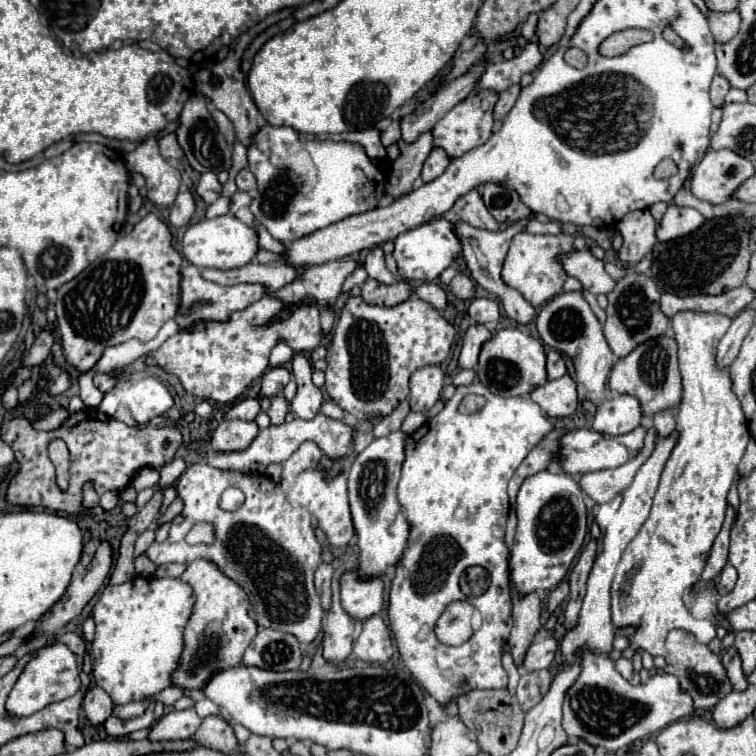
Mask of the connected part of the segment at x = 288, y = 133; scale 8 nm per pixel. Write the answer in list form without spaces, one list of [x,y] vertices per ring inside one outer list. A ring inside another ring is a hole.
[[[265,126],[253,136],[247,156],[261,194],[253,198],[251,212],[283,244],[343,218],[363,214],[383,198],[383,168],[377,168],[377,162],[369,160],[359,144],[311,140],[303,150],[293,128]]]

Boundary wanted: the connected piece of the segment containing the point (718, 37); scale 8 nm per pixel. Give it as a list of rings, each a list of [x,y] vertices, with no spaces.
[[[709,12],[709,26],[715,42],[729,42],[737,36],[741,18],[739,12]]]

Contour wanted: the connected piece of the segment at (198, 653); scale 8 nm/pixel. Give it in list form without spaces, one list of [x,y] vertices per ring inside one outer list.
[[[191,562],[187,570],[179,576],[179,580],[193,588],[195,604],[183,632],[185,648],[181,652],[177,670],[173,670],[171,674],[171,684],[185,690],[185,694],[193,696],[195,692],[201,692],[207,686],[213,674],[241,664],[245,648],[257,634],[257,624],[247,612],[249,598],[243,592],[243,588],[225,574],[221,574],[213,562]]]

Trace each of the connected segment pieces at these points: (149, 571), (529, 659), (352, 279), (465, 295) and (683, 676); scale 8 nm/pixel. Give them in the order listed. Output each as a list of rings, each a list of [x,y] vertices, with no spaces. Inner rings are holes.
[[[143,554],[135,560],[135,570],[137,570],[137,576],[143,576],[143,578],[151,578],[155,574],[155,564]]]
[[[543,636],[539,640],[535,640],[525,656],[525,662],[523,662],[523,668],[527,672],[533,672],[533,670],[543,670],[543,668],[549,668],[555,660],[555,654],[559,650],[559,642],[553,638],[553,636]]]
[[[357,264],[357,268],[343,282],[343,290],[341,292],[349,292],[353,286],[361,286],[365,280],[367,280],[367,272],[365,272],[365,268],[361,264]]]
[[[457,274],[453,280],[451,280],[451,292],[461,298],[461,300],[471,300],[473,294],[475,294],[475,282],[465,276],[465,274]]]
[[[675,630],[667,634],[665,648],[669,654],[665,656],[667,664],[673,666],[673,674],[679,678],[679,686],[683,692],[687,692],[693,698],[695,710],[707,710],[713,708],[721,698],[725,698],[731,692],[731,682],[727,678],[727,672],[721,664],[721,658],[709,650],[707,644],[701,642],[689,642],[689,644],[675,644]]]

